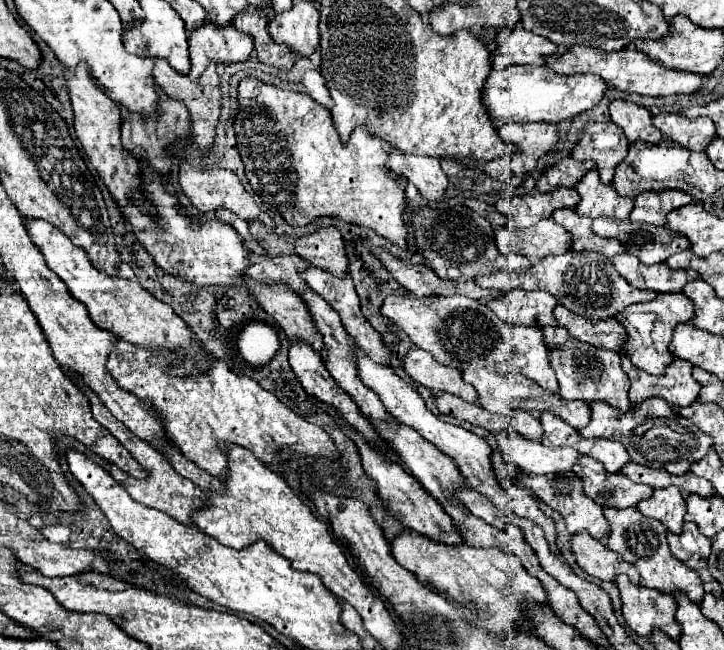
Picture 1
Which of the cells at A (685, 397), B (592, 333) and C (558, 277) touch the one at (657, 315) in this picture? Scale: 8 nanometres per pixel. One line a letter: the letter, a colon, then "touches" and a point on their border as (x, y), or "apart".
A: touches (654, 373)
B: touches (624, 330)
C: touches (635, 303)

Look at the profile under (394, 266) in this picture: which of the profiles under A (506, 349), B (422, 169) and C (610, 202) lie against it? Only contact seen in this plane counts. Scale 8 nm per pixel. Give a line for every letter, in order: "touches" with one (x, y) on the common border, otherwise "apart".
A: touches (445, 295)
B: apart
C: apart

